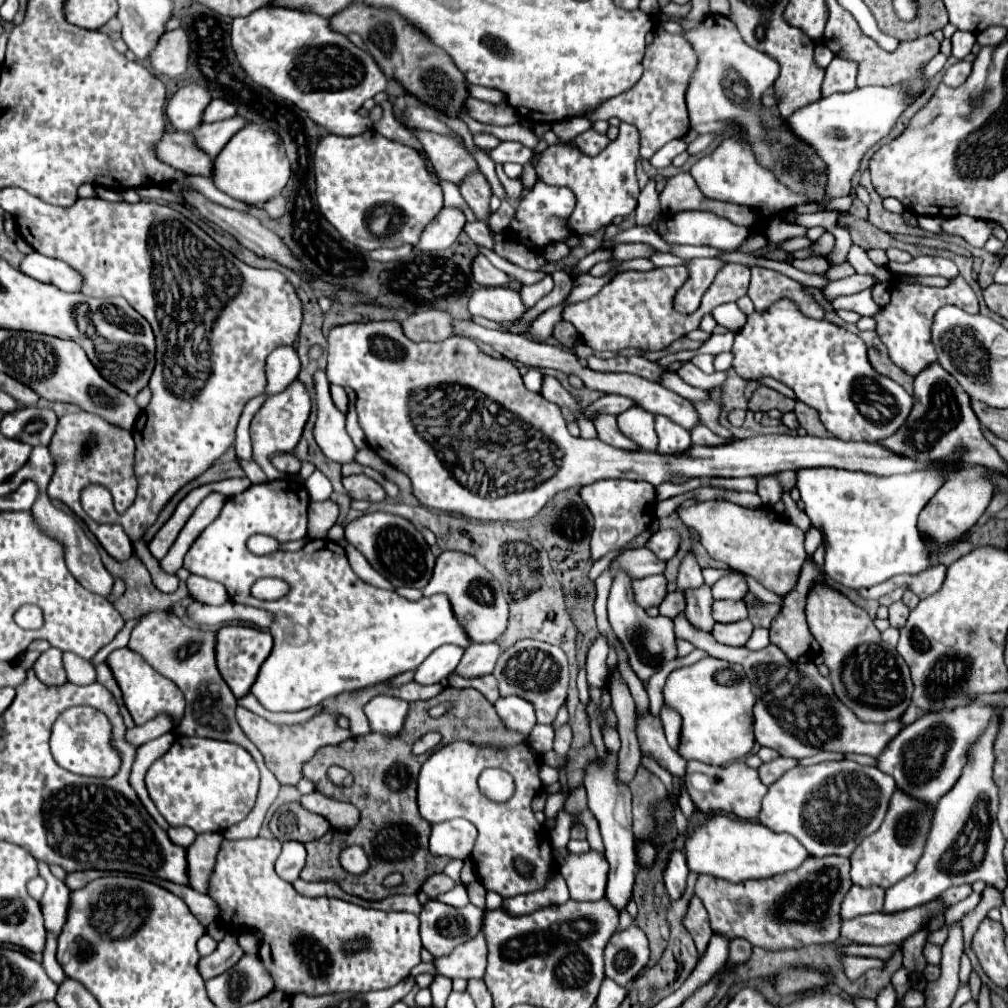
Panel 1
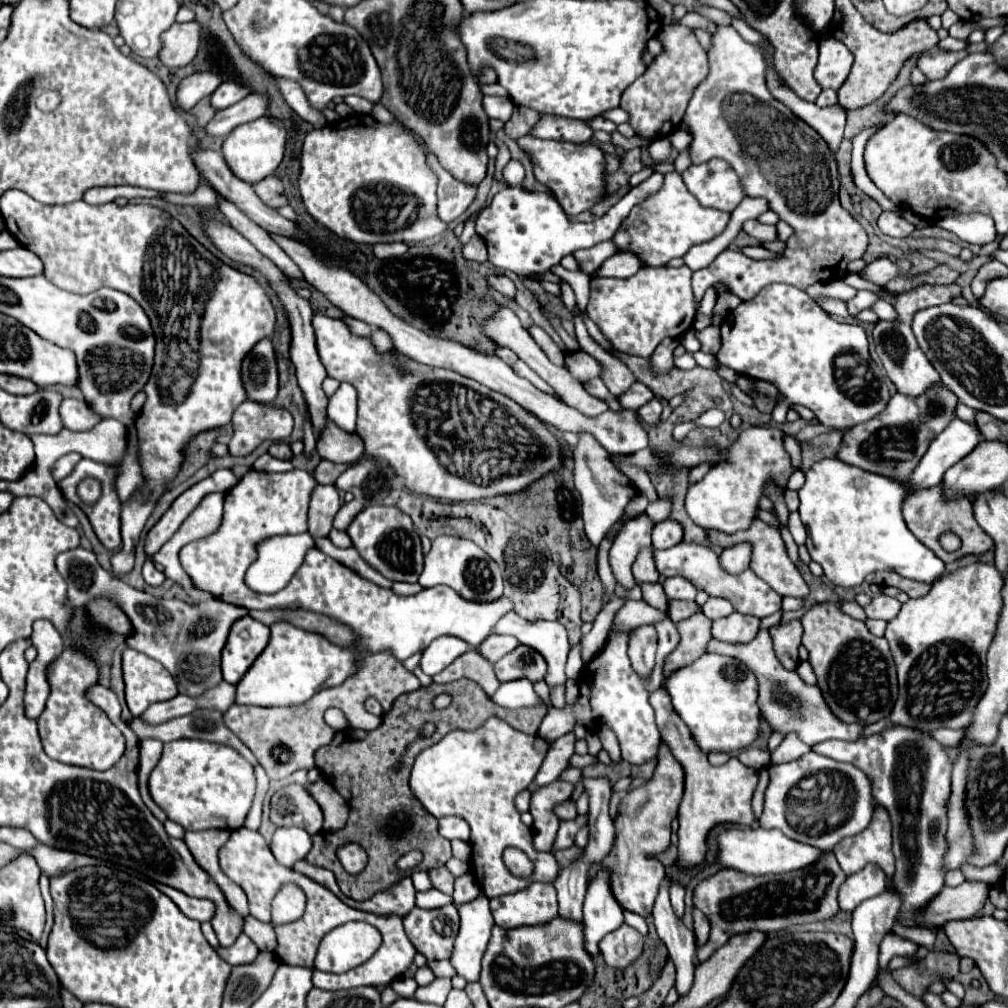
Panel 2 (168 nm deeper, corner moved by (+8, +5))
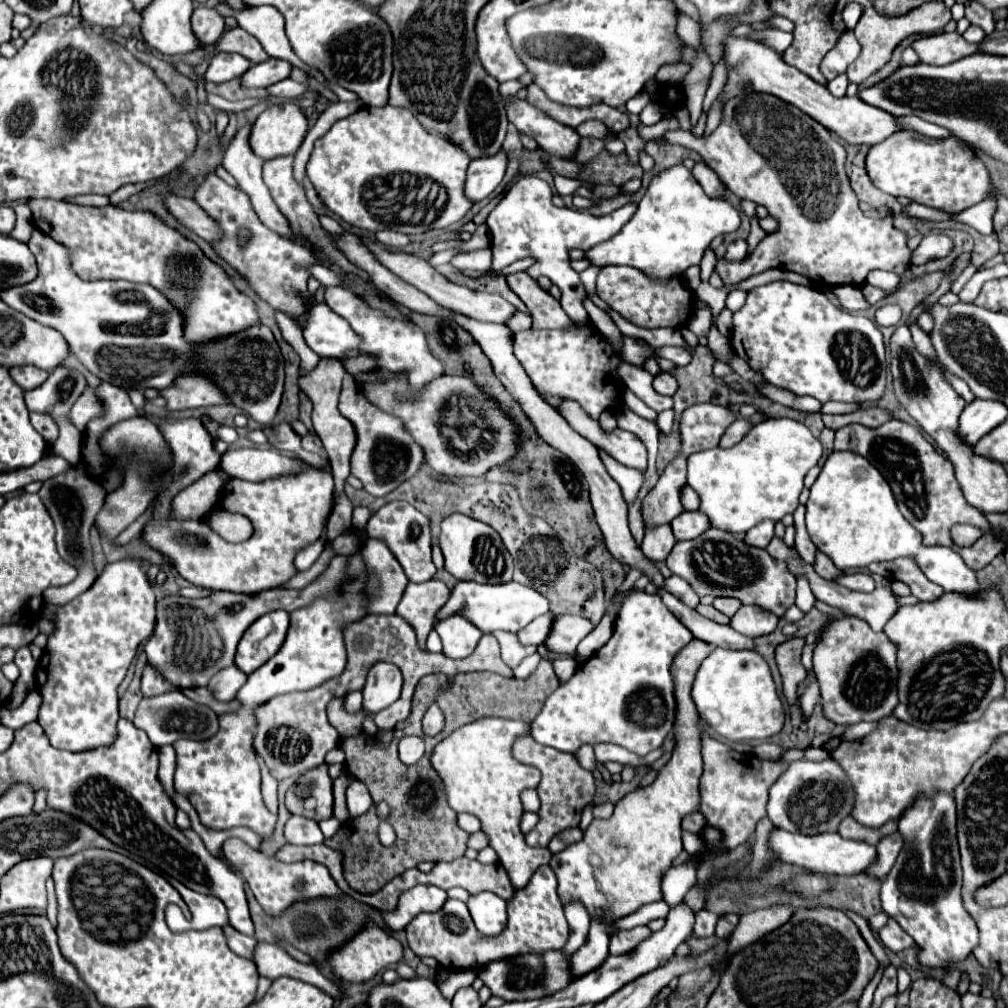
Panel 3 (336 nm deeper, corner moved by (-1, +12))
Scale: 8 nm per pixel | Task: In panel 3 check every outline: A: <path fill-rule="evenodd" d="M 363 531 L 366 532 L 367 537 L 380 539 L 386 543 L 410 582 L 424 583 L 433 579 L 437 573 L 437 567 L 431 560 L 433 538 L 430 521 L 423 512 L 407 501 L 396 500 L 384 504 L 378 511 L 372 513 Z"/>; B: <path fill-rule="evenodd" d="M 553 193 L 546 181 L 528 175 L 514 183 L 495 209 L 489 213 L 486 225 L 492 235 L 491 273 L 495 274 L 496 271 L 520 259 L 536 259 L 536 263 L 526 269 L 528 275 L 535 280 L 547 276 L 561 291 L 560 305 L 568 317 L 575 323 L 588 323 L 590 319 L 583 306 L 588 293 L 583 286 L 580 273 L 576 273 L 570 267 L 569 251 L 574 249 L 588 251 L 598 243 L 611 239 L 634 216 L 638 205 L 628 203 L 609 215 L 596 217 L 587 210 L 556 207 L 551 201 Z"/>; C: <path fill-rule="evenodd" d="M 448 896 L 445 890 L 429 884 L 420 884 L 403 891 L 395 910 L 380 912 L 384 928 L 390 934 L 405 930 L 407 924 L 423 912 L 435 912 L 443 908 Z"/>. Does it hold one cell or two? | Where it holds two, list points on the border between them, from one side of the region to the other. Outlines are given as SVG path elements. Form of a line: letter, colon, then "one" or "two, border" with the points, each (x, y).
A: one
B: one
C: one

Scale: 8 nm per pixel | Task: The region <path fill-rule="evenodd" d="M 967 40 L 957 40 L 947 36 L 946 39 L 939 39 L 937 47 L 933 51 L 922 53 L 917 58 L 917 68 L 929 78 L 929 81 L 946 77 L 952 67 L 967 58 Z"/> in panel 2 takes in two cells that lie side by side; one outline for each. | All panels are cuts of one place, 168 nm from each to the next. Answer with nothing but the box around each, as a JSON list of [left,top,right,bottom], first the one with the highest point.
[[936,36,968,51],[917,48,967,81]]

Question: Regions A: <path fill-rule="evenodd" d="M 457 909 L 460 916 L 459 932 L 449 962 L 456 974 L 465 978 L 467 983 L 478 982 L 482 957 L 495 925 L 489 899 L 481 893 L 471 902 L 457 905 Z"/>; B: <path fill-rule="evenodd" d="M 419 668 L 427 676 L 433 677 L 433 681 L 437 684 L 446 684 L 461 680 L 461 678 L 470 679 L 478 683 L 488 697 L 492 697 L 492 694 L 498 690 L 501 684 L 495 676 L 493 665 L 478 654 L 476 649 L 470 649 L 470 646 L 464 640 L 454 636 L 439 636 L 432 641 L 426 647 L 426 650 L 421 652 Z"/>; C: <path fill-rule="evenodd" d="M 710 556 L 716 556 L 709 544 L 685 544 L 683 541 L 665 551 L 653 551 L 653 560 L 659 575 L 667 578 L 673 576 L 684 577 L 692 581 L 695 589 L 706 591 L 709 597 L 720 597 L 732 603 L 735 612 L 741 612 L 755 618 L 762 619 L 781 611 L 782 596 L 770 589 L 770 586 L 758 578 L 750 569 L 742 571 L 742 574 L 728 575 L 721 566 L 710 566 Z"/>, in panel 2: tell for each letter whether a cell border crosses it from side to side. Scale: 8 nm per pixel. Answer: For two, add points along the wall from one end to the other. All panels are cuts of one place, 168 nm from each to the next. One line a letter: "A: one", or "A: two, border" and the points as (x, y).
A: one
B: two, border (471, 649), (458, 655), (433, 677)
C: one

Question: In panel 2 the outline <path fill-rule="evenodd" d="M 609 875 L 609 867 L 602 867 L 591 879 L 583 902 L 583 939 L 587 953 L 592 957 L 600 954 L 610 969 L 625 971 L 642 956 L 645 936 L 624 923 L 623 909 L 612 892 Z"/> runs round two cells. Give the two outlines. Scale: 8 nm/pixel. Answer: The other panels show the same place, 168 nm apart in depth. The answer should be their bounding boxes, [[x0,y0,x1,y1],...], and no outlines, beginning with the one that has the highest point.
[[583,867,623,957],[599,924,645,971]]

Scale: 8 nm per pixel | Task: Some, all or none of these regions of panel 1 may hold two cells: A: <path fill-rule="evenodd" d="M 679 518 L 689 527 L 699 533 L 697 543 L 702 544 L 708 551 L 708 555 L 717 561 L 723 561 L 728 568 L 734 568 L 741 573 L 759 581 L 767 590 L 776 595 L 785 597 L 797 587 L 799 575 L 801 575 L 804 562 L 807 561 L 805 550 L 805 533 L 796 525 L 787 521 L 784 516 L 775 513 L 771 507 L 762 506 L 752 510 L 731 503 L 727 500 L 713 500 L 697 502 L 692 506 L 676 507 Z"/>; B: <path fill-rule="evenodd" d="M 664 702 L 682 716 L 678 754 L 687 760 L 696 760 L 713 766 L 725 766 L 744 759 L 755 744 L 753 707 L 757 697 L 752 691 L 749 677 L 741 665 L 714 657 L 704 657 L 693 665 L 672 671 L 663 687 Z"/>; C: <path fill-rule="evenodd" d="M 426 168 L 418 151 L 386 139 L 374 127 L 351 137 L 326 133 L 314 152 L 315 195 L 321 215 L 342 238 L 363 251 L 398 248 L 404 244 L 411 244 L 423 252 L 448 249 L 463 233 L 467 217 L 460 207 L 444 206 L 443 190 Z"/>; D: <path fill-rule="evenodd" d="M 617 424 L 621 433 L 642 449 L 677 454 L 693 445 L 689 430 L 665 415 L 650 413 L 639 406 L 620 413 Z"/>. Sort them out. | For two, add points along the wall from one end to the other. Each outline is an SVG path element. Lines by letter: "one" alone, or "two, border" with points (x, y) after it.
A: one
B: one
C: two, border (444, 207), (425, 226), (414, 246)
D: two, border (655, 414), (653, 417), (653, 429), (658, 438), (657, 449)

